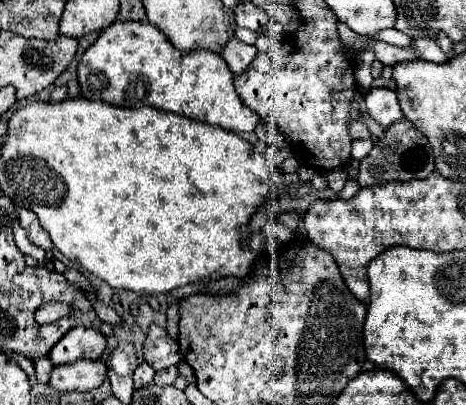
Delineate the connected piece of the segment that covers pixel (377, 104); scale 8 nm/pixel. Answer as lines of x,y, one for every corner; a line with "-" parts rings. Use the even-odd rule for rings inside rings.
372,88
366,94
366,110
384,128
404,116
396,100
396,92
390,88

